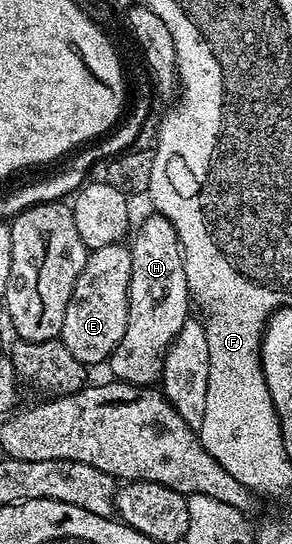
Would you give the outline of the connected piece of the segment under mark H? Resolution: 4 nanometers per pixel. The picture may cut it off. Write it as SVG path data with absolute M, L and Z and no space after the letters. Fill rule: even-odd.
M150 214L150 217L137 228L138 225L133 229L132 239L128 244L132 258L132 278L128 294L128 326L124 326L124 338L120 338L116 350L110 355L108 369L110 368L111 374L114 375L111 377L115 381L139 386L154 386L162 379L162 361L166 356L166 351L180 334L186 320L191 319L192 297L186 281L182 247L172 222L168 222L168 218L163 216Z

